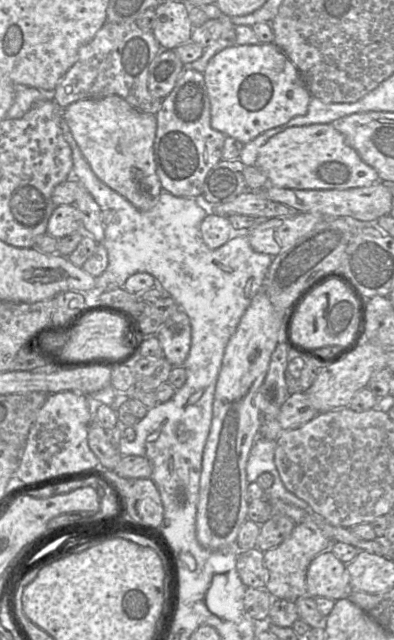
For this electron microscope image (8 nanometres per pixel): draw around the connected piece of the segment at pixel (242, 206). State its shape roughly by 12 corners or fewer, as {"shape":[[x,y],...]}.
{"shape":[[247,190],[212,205],[221,216],[239,214],[270,219],[298,211]]}

